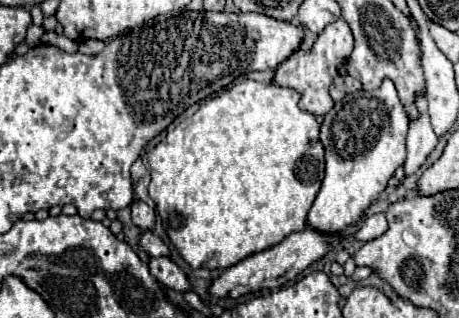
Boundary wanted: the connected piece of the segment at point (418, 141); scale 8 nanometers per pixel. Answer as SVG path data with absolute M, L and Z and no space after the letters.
M422 93L414 95L414 105L418 109L418 117L410 121L410 129L408 129L408 139L406 139L408 157L404 163L406 175L412 175L414 171L418 171L418 167L426 161L430 151L438 143L438 137L430 125L430 117L426 111L426 99Z

